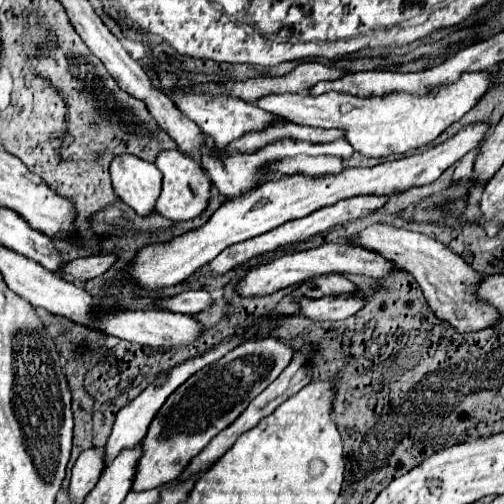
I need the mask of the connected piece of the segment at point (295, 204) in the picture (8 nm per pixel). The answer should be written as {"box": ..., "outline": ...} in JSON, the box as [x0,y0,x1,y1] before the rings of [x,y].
{"box":[128,123,490,289],"outline":[[[470,123],[462,127],[456,135],[446,139],[444,143],[438,143],[418,155],[402,157],[390,163],[380,163],[370,169],[344,169],[338,175],[326,175],[326,177],[306,177],[306,175],[286,175],[278,181],[262,183],[260,187],[242,193],[236,199],[228,199],[206,225],[202,225],[196,231],[188,231],[170,243],[164,245],[150,245],[144,247],[134,263],[128,267],[128,273],[140,281],[140,287],[144,289],[162,289],[176,283],[182,283],[186,277],[190,277],[200,267],[208,265],[218,253],[222,253],[226,247],[258,237],[262,233],[268,233],[288,221],[300,219],[310,215],[312,211],[318,211],[322,207],[328,207],[340,199],[354,197],[354,195],[366,195],[366,193],[396,193],[406,191],[410,187],[420,187],[436,181],[448,167],[452,167],[456,161],[460,161],[468,151],[478,149],[486,133],[490,131],[488,123]]]}

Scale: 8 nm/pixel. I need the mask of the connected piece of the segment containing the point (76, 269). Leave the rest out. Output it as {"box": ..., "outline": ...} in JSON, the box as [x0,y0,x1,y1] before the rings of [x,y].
{"box":[64,255,118,283],"outline":[[[94,255],[94,257],[74,259],[64,265],[64,275],[68,279],[78,279],[84,283],[88,279],[94,279],[94,277],[106,273],[116,261],[118,261],[116,255]]]}

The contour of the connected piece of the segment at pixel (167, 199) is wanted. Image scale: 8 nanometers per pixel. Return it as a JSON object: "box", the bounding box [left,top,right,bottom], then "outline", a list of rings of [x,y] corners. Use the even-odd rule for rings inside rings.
{"box":[156,151,212,223],"outline":[[[164,151],[156,159],[156,167],[164,175],[162,193],[156,203],[156,213],[160,213],[162,217],[166,217],[170,221],[180,223],[180,221],[190,221],[190,219],[198,217],[208,207],[212,183],[208,179],[208,175],[204,173],[204,169],[198,169],[198,163],[194,159],[186,157],[182,151]]]}

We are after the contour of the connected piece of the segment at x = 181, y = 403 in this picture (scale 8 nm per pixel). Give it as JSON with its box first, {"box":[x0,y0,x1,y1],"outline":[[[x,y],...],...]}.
{"box":[132,337,292,489],"outline":[[[276,337],[244,341],[234,351],[226,353],[222,359],[200,369],[186,383],[182,383],[156,413],[142,441],[144,455],[138,463],[132,489],[158,489],[178,479],[186,465],[212,441],[212,437],[226,429],[248,407],[248,403],[288,367],[292,355],[292,347]]]}

